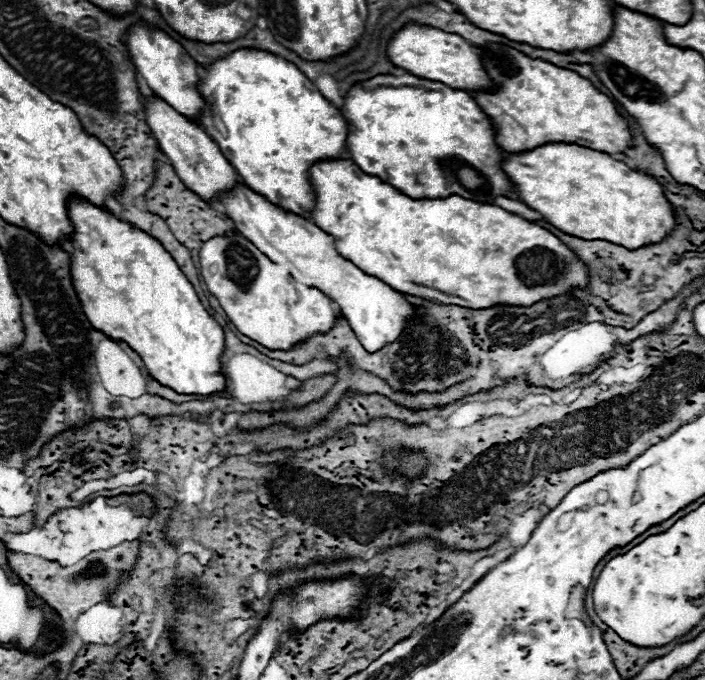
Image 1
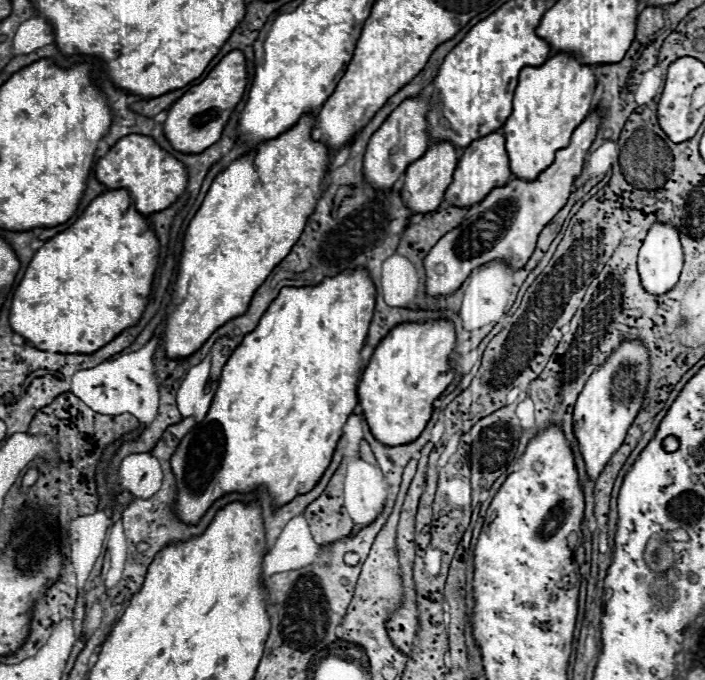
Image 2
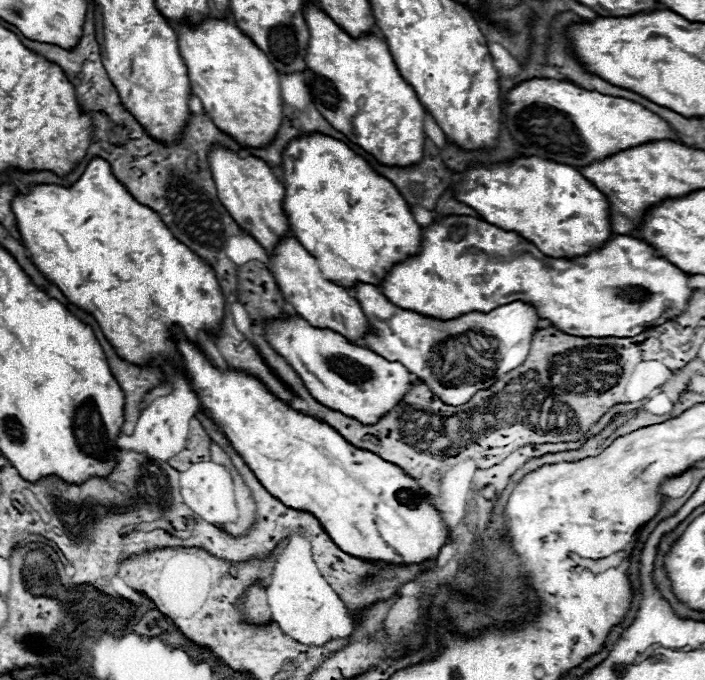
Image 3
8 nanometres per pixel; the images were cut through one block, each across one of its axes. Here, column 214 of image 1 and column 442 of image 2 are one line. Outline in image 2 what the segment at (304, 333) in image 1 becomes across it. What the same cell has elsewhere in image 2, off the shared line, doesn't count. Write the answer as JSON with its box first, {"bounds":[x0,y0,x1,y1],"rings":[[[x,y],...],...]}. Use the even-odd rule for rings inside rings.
{"bounds":[424,110,600,298],"rings":[[[600,110],[592,112],[572,134],[572,140],[566,148],[556,152],[556,160],[540,172],[540,176],[532,182],[524,180],[512,180],[510,184],[502,188],[494,188],[480,204],[474,204],[462,226],[456,226],[450,230],[450,234],[444,234],[436,246],[426,254],[424,258],[424,270],[426,270],[426,294],[432,298],[438,296],[452,296],[462,282],[470,276],[472,270],[478,266],[502,260],[512,270],[520,270],[530,254],[536,248],[536,240],[544,226],[562,210],[570,196],[570,186],[574,178],[580,174],[584,166],[586,152],[596,136],[598,124],[600,124]]]}

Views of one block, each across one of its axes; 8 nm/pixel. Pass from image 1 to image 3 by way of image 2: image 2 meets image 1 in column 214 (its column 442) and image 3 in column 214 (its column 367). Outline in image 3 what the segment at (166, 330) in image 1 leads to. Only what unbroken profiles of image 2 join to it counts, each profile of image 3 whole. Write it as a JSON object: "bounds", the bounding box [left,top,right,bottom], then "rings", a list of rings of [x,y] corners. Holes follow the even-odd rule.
{"bounds":[178,338,448,564],"rings":[[[178,338],[178,350],[184,358],[184,366],[186,366],[186,374],[190,376],[190,384],[192,384],[192,390],[198,394],[200,402],[204,404],[206,408],[206,414],[222,428],[222,432],[226,434],[226,438],[232,442],[232,446],[236,448],[236,452],[244,458],[244,462],[248,462],[250,470],[256,474],[256,478],[260,478],[262,486],[276,498],[280,498],[280,502],[284,502],[284,506],[292,506],[294,510],[308,510],[308,514],[312,514],[320,526],[326,530],[326,534],[332,538],[332,542],[336,542],[336,546],[340,546],[340,550],[344,550],[346,554],[352,554],[356,558],[362,558],[362,560],[368,560],[368,562],[388,562],[388,564],[424,564],[424,562],[430,562],[438,556],[440,548],[444,546],[444,542],[448,542],[448,528],[446,528],[446,522],[442,520],[440,512],[426,500],[426,492],[418,486],[418,482],[414,478],[410,478],[400,466],[392,464],[392,462],[384,462],[380,456],[372,454],[372,452],[366,452],[366,450],[360,450],[360,448],[354,448],[352,444],[348,444],[334,428],[330,428],[328,424],[312,418],[312,416],[306,416],[302,412],[296,412],[292,410],[290,406],[286,406],[282,400],[278,400],[274,394],[270,394],[264,384],[260,380],[256,380],[254,376],[248,376],[248,374],[242,374],[242,372],[236,372],[232,368],[228,368],[226,372],[218,370],[208,358],[204,352],[200,352],[198,348],[194,348],[188,340],[184,338]]]}

